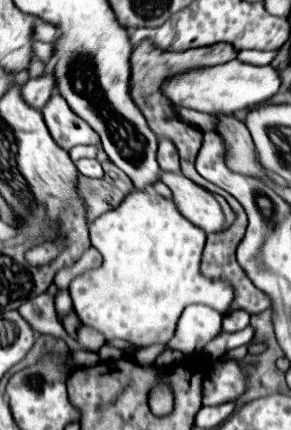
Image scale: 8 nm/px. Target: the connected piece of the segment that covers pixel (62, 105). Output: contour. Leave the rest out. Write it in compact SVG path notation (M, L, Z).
M60 93L50 97L42 109L42 117L52 139L64 151L70 151L76 145L100 145L98 133L68 107Z

